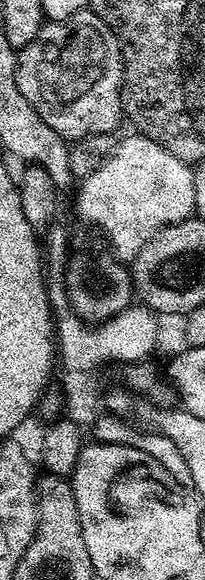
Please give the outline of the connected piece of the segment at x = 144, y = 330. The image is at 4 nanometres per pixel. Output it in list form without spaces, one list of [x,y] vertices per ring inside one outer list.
[[[51,295],[54,325],[57,336],[58,360],[65,371],[93,373],[96,368],[118,361],[119,364],[138,364],[145,361],[158,342],[157,315],[143,304],[133,304],[104,322],[87,323],[71,310],[65,295]]]

